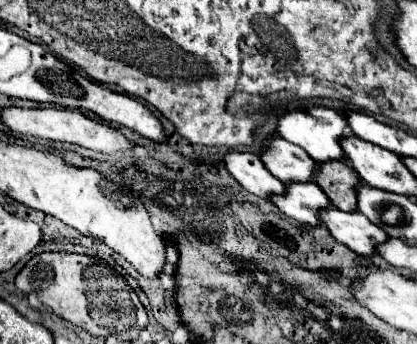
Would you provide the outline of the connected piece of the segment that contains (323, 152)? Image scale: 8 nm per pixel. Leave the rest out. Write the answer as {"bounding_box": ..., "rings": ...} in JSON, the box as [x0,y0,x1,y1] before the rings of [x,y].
{"bounding_box":[276,106,346,162],"rings":[[[310,106],[304,110],[282,112],[278,116],[278,128],[276,130],[284,140],[300,146],[316,162],[326,162],[326,160],[344,158],[340,142],[338,142],[338,138],[344,134],[344,128],[346,128],[346,118],[340,112],[336,112],[332,108],[324,108],[324,106]]]}

